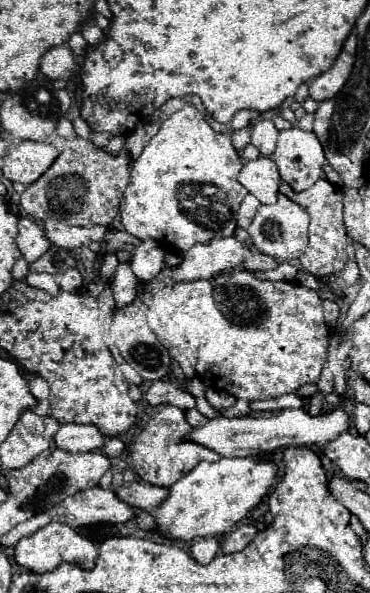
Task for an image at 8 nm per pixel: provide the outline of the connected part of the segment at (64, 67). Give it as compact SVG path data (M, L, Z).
M63 45L47 49L45 55L41 57L41 63L39 63L39 71L49 79L61 79L73 69L75 69L75 63L73 63L71 51Z

